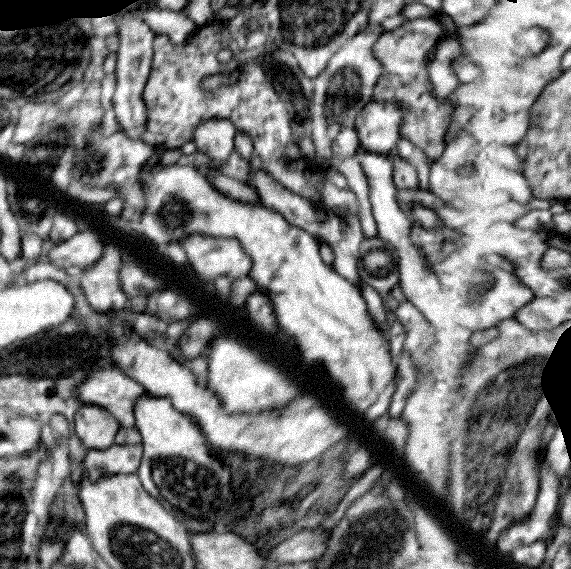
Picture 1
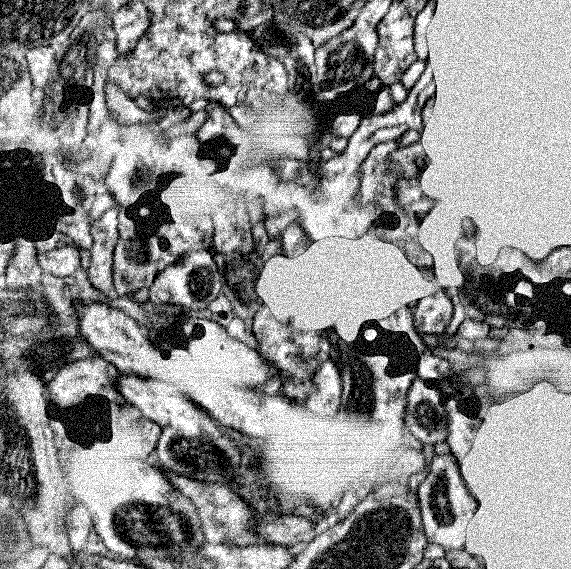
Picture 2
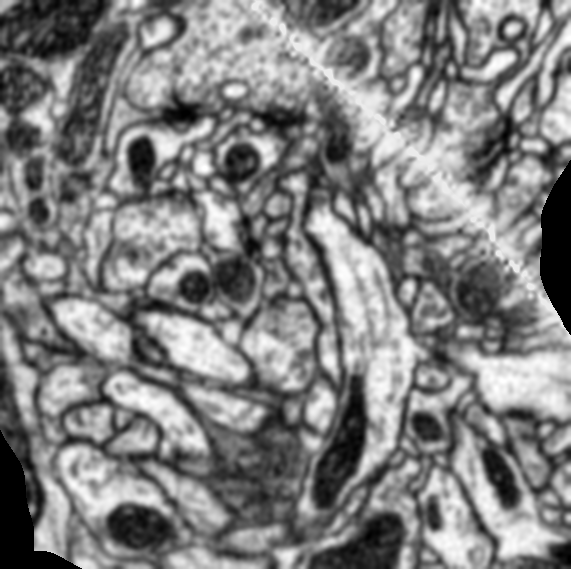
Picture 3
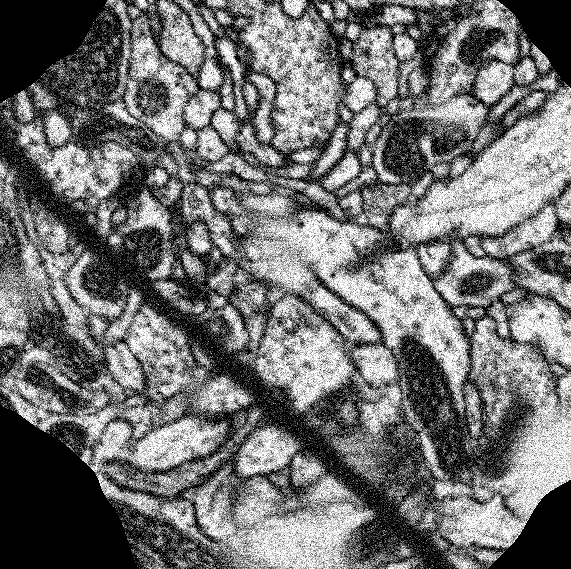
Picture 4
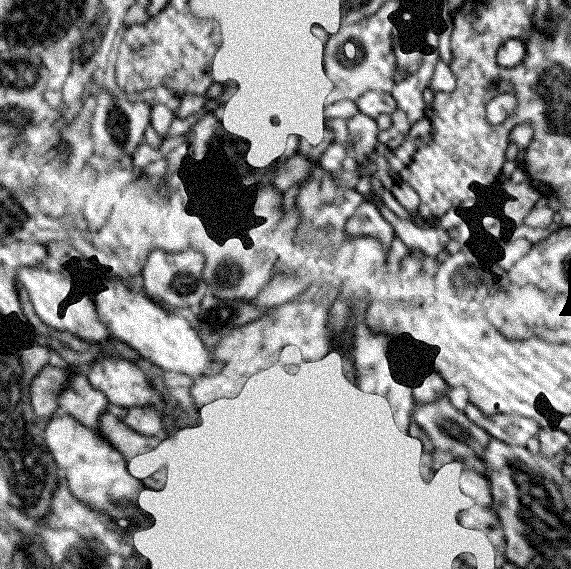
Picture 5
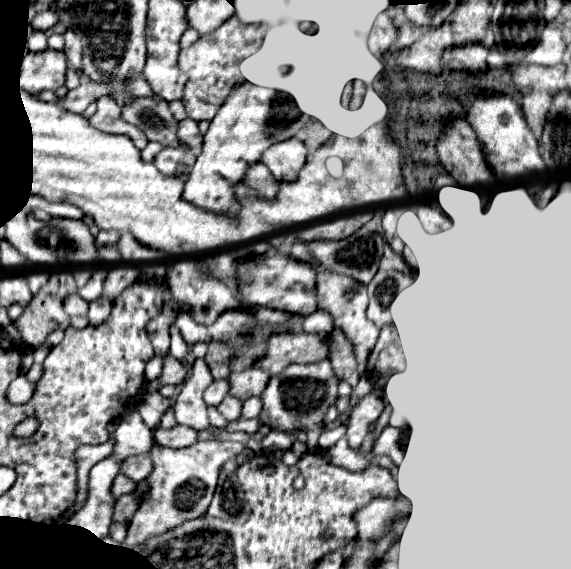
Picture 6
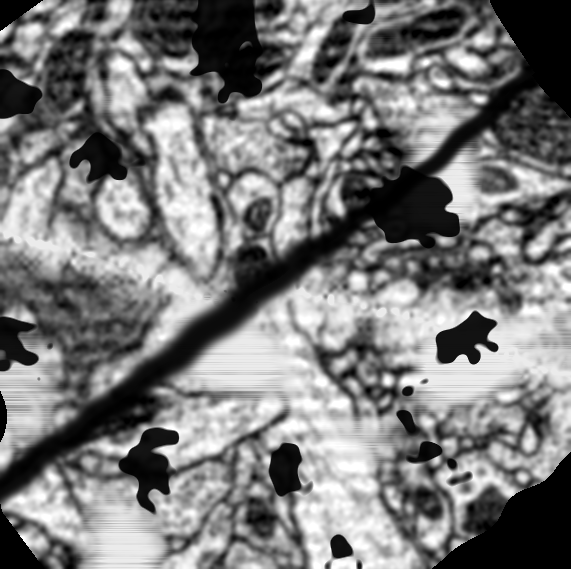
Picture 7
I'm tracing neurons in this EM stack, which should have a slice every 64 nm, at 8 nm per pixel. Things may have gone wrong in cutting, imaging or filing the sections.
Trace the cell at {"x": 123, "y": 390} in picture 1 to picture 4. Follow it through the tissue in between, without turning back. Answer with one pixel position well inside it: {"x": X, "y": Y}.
{"x": 214, "y": 498}

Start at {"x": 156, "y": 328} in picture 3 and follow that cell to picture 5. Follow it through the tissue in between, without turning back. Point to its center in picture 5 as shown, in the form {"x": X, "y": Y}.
{"x": 169, "y": 343}

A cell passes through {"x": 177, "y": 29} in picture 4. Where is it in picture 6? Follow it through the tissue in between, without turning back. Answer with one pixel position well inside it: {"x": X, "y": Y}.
{"x": 123, "y": 484}

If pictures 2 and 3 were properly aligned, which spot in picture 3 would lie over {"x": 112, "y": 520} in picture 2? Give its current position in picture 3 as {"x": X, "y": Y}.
{"x": 107, "y": 524}

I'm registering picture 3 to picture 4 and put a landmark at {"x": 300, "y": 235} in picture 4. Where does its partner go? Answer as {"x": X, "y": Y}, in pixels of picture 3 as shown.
{"x": 355, "y": 271}

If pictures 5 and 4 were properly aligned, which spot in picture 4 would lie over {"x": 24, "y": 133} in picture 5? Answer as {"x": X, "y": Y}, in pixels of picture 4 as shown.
{"x": 27, "y": 359}

